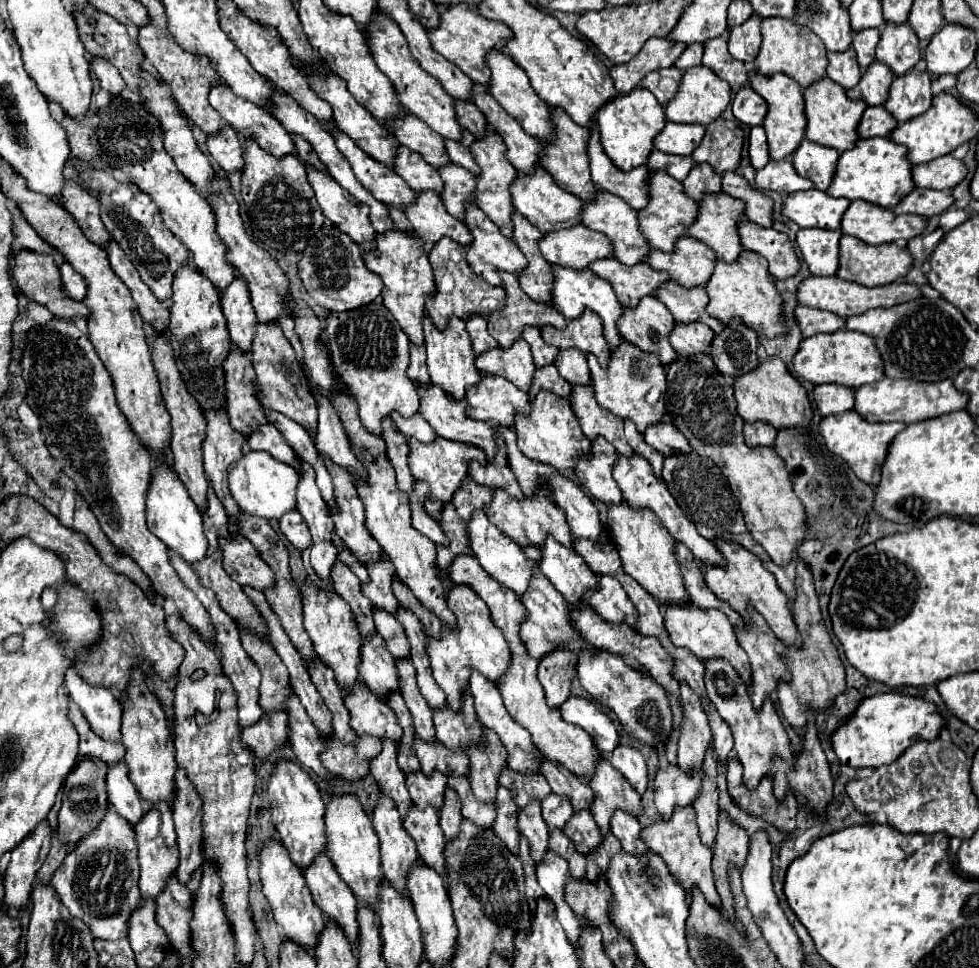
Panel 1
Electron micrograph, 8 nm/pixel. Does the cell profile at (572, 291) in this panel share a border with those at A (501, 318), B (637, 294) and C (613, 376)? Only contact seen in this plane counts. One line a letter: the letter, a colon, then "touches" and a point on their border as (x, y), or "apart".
A: touches (560, 312)
B: touches (610, 284)
C: touches (618, 347)

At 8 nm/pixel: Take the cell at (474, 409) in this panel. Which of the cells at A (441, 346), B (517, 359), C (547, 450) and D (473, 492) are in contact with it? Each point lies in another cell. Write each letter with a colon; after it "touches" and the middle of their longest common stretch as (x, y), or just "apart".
A: touches (473, 385)
B: touches (508, 380)
C: touches (523, 414)
D: apart

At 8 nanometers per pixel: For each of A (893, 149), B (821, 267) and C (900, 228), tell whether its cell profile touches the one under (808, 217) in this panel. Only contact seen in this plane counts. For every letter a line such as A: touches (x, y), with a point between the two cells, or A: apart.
A: touches (839, 196)
B: touches (820, 228)
C: touches (843, 214)

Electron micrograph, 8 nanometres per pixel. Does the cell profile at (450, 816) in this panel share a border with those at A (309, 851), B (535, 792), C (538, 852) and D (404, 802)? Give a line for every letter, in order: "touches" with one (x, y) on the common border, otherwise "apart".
A: apart
B: apart
C: apart
D: apart

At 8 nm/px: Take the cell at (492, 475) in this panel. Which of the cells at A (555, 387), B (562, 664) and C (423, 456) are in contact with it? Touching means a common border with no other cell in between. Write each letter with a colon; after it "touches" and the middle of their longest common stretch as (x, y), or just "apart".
A: apart
B: apart
C: touches (479, 463)

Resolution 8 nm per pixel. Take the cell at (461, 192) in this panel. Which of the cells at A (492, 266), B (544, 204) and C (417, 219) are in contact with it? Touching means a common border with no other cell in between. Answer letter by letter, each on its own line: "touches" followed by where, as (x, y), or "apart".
A: touches (465, 210)
B: apart
C: touches (448, 211)

